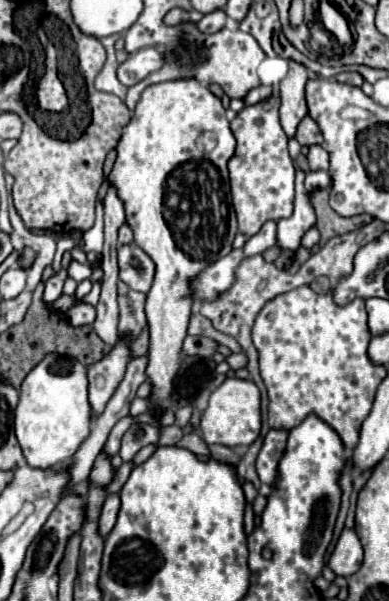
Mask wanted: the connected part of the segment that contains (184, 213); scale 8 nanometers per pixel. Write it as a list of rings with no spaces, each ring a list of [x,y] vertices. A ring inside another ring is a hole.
[[[179,79],[175,83],[157,83],[147,87],[137,101],[135,113],[117,143],[117,159],[107,177],[109,185],[117,189],[117,197],[123,201],[127,225],[133,229],[135,243],[153,259],[155,281],[147,293],[147,325],[149,325],[149,363],[145,369],[147,381],[151,383],[149,407],[163,409],[163,401],[171,397],[173,379],[181,363],[181,345],[187,335],[187,325],[193,307],[191,285],[199,273],[225,257],[233,247],[235,219],[229,195],[229,173],[227,161],[235,153],[235,137],[229,129],[225,109],[221,101],[195,79]],[[211,133],[213,149],[203,151],[199,137]]]

